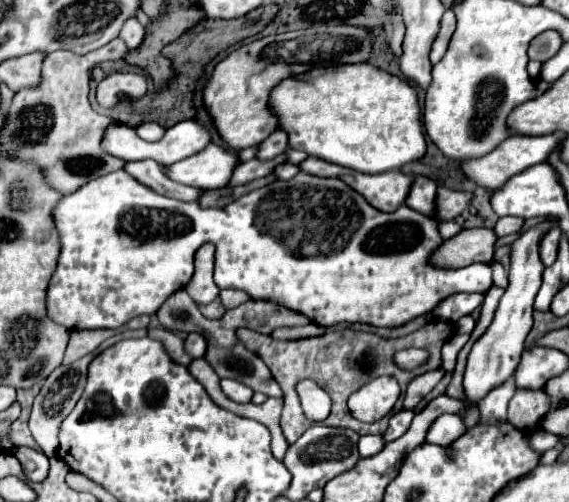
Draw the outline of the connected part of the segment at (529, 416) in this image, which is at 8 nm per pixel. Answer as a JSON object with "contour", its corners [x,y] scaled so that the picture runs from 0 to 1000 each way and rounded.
{"contour":[[[909,777],[902,797],[895,801],[895,841],[909,853],[933,861],[944,853],[944,841],[958,829],[970,811],[965,789],[947,777]]]}

